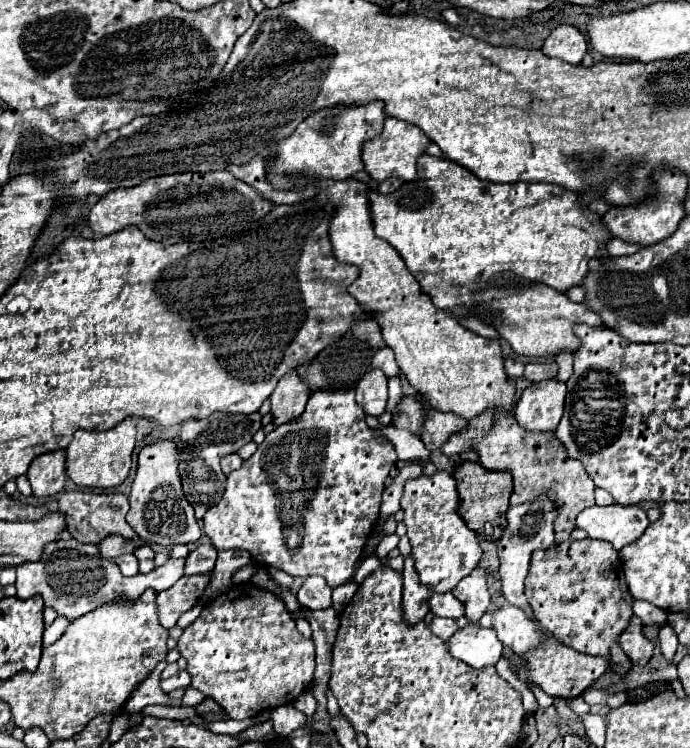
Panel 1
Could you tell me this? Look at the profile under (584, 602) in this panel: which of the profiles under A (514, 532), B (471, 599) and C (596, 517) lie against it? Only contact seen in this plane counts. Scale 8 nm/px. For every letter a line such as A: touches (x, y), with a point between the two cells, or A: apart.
A: touches (525, 580)
B: apart
C: touches (605, 541)

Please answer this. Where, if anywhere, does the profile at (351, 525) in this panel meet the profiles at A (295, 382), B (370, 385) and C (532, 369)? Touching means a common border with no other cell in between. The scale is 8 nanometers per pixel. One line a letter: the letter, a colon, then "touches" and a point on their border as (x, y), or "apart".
A: touches (299, 416)
B: touches (358, 403)
C: apart

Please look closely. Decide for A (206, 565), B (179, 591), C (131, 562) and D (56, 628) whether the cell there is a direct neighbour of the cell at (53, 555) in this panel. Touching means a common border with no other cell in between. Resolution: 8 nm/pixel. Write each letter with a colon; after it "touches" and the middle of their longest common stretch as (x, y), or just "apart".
A: touches (184, 567)
B: touches (171, 586)
C: touches (121, 572)
D: touches (65, 618)

